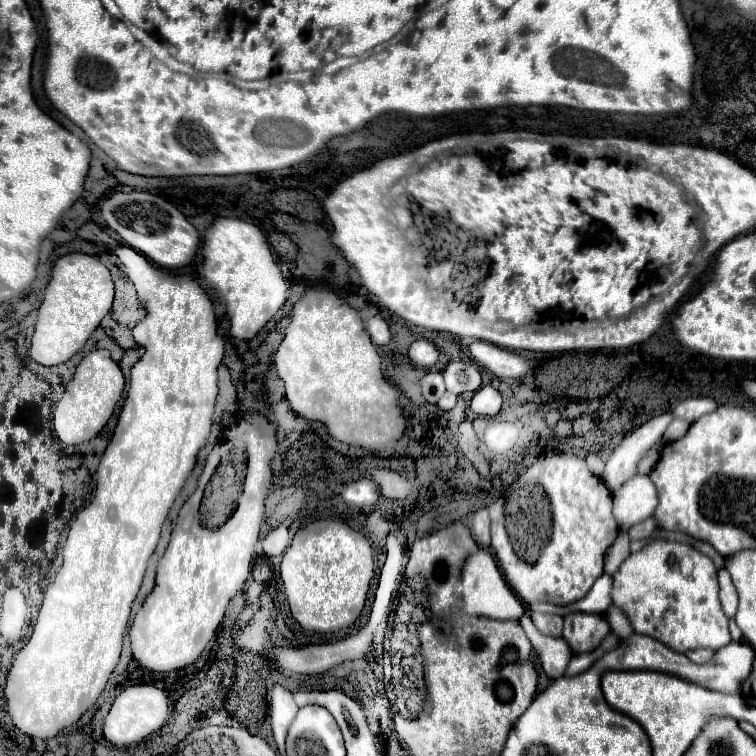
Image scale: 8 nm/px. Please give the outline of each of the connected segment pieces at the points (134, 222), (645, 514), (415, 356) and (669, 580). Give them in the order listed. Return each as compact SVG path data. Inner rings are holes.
M147 191L113 193L101 203L101 215L107 225L119 233L125 245L143 253L155 265L163 269L179 269L193 261L199 247L197 229L185 219L185 215L169 201Z
M635 475L617 493L613 493L613 515L625 529L653 515L657 507L657 489L647 475Z
M417 339L415 343L411 343L407 355L417 367L433 367L437 363L439 351L429 339Z
M657 539L657 541L653 541L651 545L647 545L647 547L643 547L641 551L637 551L637 553L631 553L625 561L623 561L623 565L617 569L617 573L613 575L613 605L617 605L617 607L621 607L625 613L627 613L627 617L631 619L631 625L635 627L635 633L643 633L643 635L649 635L649 637L657 637L661 643L665 643L665 645L669 645L673 651L679 651L679 653L685 653L685 651L689 651L689 649L721 649L721 647L725 647L725 645L729 645L731 643L731 633L729 633L729 619L725 617L725 613L723 613L723 609L721 609L721 603L719 603L719 583L717 583L717 569L715 569L715 565L713 565L713 561L709 559L709 557L705 557L703 553L699 553L697 549L693 549L693 547L689 547L689 545L685 545L685 543L677 543L677 541L661 541L661 539ZM671 557L675 557L675 561L671 563L669 559Z

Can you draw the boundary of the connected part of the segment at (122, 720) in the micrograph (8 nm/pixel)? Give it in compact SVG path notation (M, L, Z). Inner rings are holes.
M131 685L131 687L125 687L121 691L121 695L117 695L117 699L111 705L109 715L105 717L103 737L115 747L125 747L125 745L137 743L143 737L147 737L149 733L157 731L165 723L167 711L169 711L167 697L165 697L165 693L161 689L157 689L153 685Z

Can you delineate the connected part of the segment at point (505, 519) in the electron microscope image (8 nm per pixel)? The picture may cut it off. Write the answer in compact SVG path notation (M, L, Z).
M551 455L551 457L543 457L539 459L535 465L531 465L505 493L503 499L499 499L497 503L493 503L489 507L491 511L491 549L497 557L499 569L505 577L505 581L509 583L509 587L525 601L525 603L555 603L555 605L569 605L573 601L579 601L581 597L585 597L585 593L591 589L591 585L595 583L597 577L603 575L603 559L605 559L605 551L611 547L611 543L617 537L617 523L611 515L611 491L605 487L605 483L595 477L583 459L575 457L575 455Z

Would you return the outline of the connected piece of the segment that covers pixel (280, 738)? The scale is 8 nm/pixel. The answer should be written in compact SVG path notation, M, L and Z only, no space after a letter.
M277 685L271 691L269 699L269 717L273 727L273 737L277 741L279 751L285 751L285 733L289 731L289 725L293 723L293 717L297 715L297 703L293 701L293 693L285 687Z

